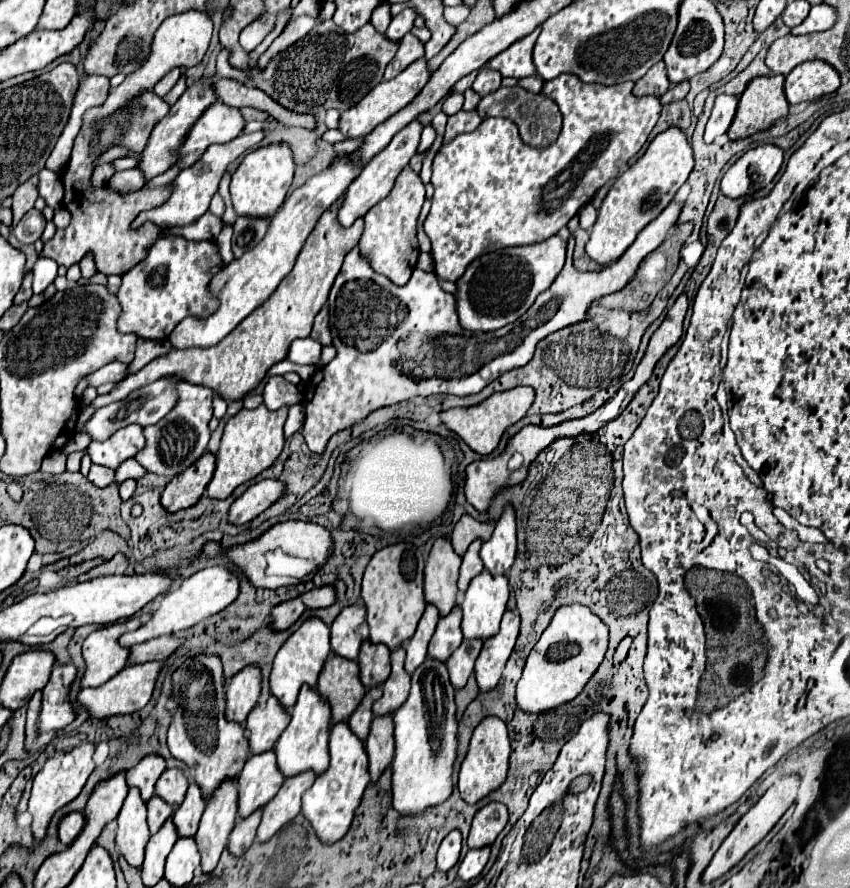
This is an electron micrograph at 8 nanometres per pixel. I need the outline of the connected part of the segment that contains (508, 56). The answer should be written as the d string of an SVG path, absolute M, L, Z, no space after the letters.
M536 28L532 34L524 36L522 40L514 42L510 48L506 48L502 54L492 58L486 66L492 70L498 70L502 78L526 78L536 74L536 68L532 64L532 46L540 34L540 28Z

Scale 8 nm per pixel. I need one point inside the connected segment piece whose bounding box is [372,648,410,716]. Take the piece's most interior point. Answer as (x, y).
(396, 688)

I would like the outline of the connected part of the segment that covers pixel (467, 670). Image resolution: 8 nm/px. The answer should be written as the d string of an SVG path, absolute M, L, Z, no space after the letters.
M464 640L460 644L460 648L454 650L454 654L448 658L446 668L448 668L448 674L450 674L450 682L456 690L466 686L466 680L470 678L470 674L474 670L474 662L480 654L480 648L482 648L480 640L472 640L472 642Z

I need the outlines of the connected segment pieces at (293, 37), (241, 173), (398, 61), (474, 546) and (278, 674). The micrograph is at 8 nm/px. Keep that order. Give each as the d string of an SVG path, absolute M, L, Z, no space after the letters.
M298 16L298 18L290 20L290 22L286 24L284 32L282 32L282 34L272 42L272 46L260 56L260 60L258 60L260 70L266 68L266 64L270 62L272 56L276 56L278 52L286 50L286 48L288 48L290 44L294 44L296 40L300 40L302 36L306 36L306 34L314 28L314 24L316 24L316 18L312 18L312 16Z
M286 144L266 146L250 152L242 160L238 170L232 174L232 182L230 182L230 196L236 214L246 218L272 218L284 202L292 178L294 178L294 160Z
M406 34L406 38L400 40L400 48L394 56L394 60L388 64L386 68L386 74L384 74L384 80L392 80L396 78L404 68L408 68L414 60L422 58L424 56L424 44L412 36L412 34Z
M474 540L474 542L470 544L468 552L466 552L466 554L464 554L464 558L462 558L462 566L460 566L460 580L458 580L460 596L466 592L466 588L468 588L470 580L472 580L478 572L482 572L482 570L484 570L482 560L480 560L480 554L478 554L480 546L482 546L482 542L480 542L480 540Z
M310 618L306 620L288 640L286 644L278 650L276 658L274 658L274 666L268 678L270 684L270 694L278 698L280 706L284 710L290 710L298 698L298 692L304 684L308 684L310 688L316 688L318 682L318 674L322 672L322 666L326 664L326 658L330 656L330 628L318 620L318 618Z

